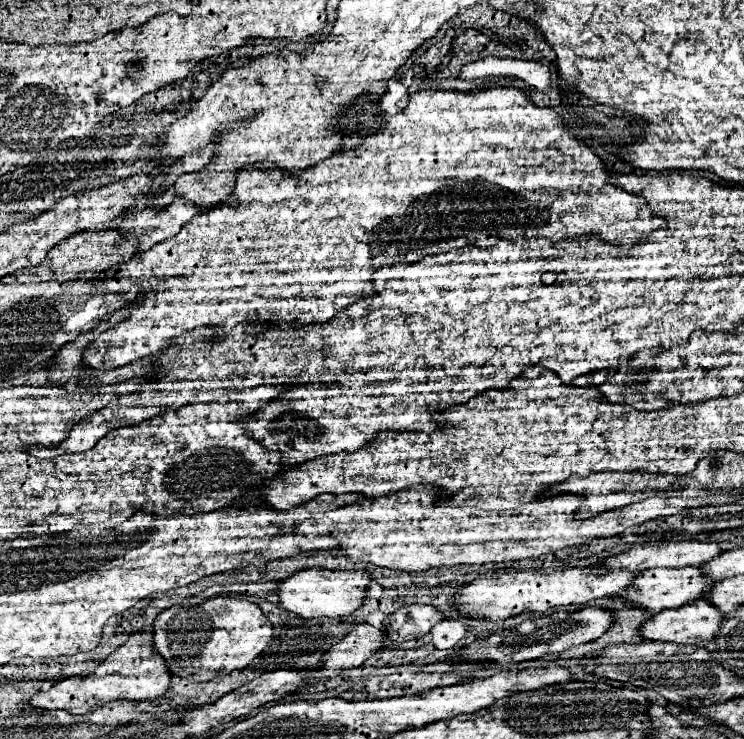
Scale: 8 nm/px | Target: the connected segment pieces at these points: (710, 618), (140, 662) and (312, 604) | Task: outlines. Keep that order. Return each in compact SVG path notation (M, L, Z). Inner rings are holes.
M699 598L693 600L691 604L683 604L683 608L675 610L663 610L647 618L647 622L641 624L639 636L645 640L659 640L659 642L675 642L675 644L693 644L693 646L703 646L709 640L715 640L719 632L719 624L723 620L723 614L719 608L709 604L707 600Z
M137 632L117 650L113 650L89 676L85 678L65 678L51 686L47 692L37 692L31 704L45 710L67 710L71 714L87 714L101 708L107 702L127 698L127 700L153 700L165 694L169 688L171 674L167 662L153 650L153 634Z
M309 568L295 572L285 582L279 582L281 606L301 618L345 618L363 606L365 590L371 584L369 572L343 572L343 570L321 570Z

